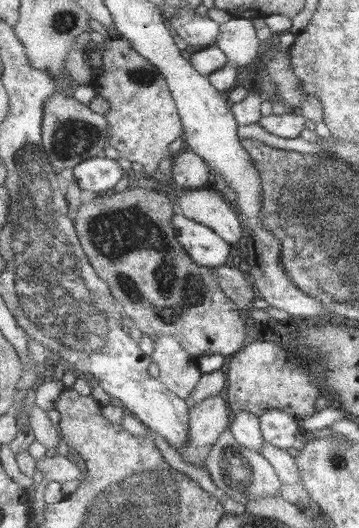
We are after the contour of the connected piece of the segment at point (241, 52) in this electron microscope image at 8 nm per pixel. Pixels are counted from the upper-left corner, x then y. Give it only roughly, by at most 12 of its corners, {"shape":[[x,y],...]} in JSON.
{"shape":[[250,19],[221,24],[218,46],[237,67],[259,53]]}

